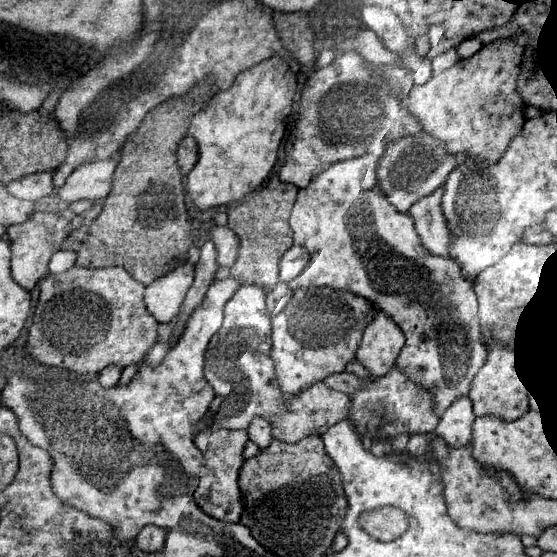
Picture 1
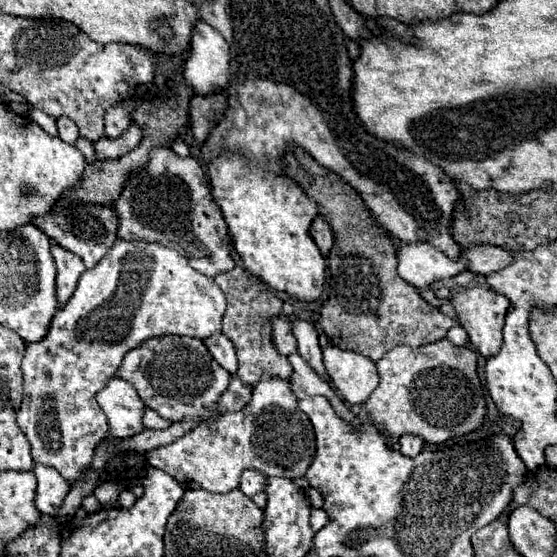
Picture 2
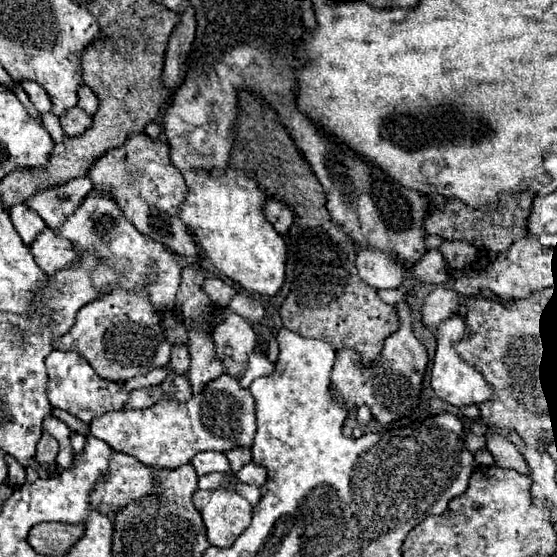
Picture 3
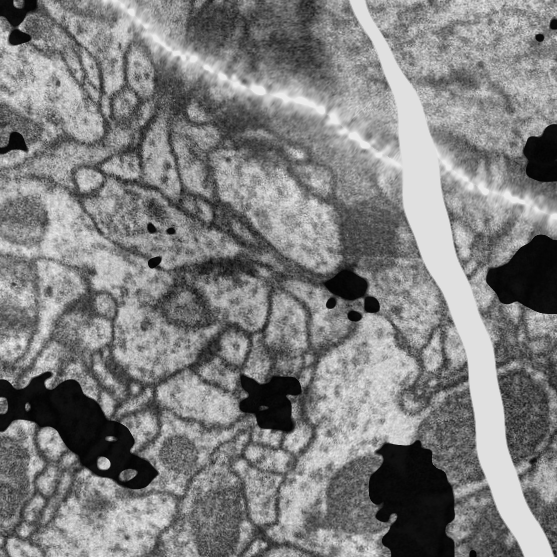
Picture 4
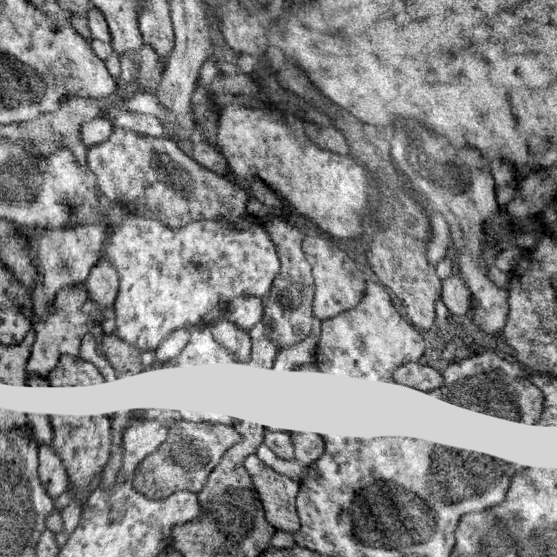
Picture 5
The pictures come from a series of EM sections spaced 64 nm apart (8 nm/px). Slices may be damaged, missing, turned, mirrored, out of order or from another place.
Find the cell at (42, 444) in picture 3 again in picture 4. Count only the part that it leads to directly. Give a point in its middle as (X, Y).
(109, 406)

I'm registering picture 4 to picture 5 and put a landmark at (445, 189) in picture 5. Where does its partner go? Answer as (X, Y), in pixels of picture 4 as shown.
(468, 202)

